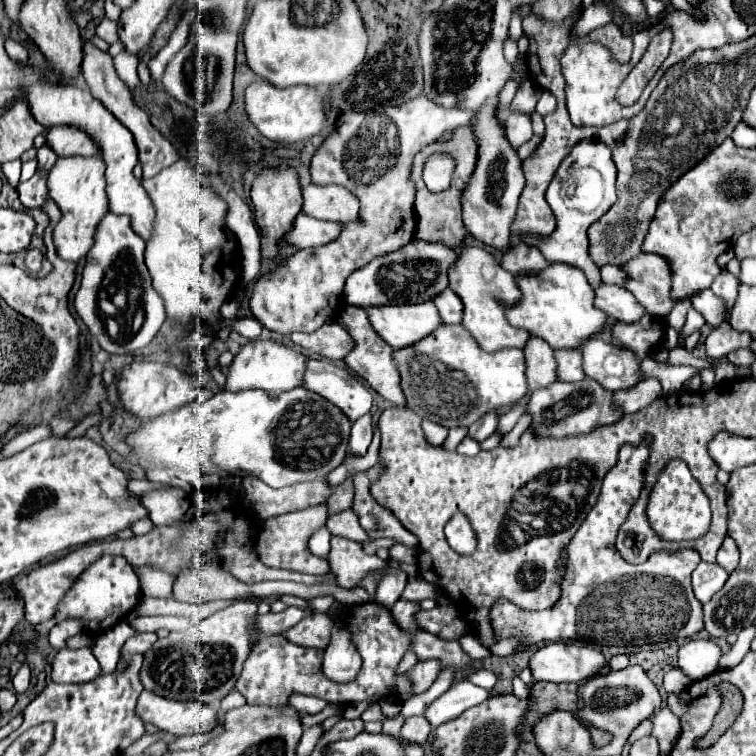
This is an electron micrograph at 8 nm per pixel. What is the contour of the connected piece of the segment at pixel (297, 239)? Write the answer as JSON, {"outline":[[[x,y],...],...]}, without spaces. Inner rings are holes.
{"outline":[[[298,214],[294,218],[294,226],[290,228],[290,234],[286,234],[284,242],[296,246],[296,248],[316,248],[322,244],[328,244],[330,240],[338,238],[342,232],[340,222],[326,222],[326,220],[316,220],[306,214]]]}

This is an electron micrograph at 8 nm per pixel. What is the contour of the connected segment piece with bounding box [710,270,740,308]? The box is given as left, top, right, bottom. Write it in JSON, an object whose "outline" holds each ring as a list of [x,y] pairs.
{"outline":[[[724,270],[718,274],[718,278],[714,278],[710,288],[716,296],[720,296],[728,302],[728,308],[732,308],[736,296],[738,296],[738,286],[740,286],[740,280],[734,274],[730,274],[728,270]]]}

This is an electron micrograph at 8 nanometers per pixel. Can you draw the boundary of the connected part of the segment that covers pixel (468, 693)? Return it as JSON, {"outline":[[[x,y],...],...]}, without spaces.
{"outline":[[[460,680],[460,682],[452,684],[452,688],[446,690],[440,698],[436,698],[424,710],[424,716],[432,724],[432,728],[436,728],[442,722],[448,722],[448,720],[456,718],[458,714],[462,714],[470,706],[476,706],[476,704],[484,702],[490,694],[492,694],[490,690],[478,688],[468,680]]]}

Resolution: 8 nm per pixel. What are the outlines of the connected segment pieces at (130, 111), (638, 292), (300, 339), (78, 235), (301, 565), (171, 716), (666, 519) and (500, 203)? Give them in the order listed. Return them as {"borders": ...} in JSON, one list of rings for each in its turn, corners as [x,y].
{"borders":[[[[84,40],[82,46],[84,46],[84,54],[82,54],[82,78],[88,82],[90,92],[132,132],[138,149],[138,160],[142,164],[142,180],[154,178],[158,172],[162,172],[164,168],[168,168],[176,160],[180,160],[178,152],[172,150],[172,146],[166,146],[166,138],[152,126],[147,112],[137,106],[134,100],[132,100],[130,90],[118,78],[114,66],[112,66],[112,56],[108,52],[98,50],[88,40]]],[[[642,252],[638,258],[632,258],[626,262],[626,266],[620,268],[628,274],[626,288],[630,288],[646,312],[658,318],[666,318],[676,304],[676,300],[670,298],[672,270],[668,260],[658,254]]],[[[326,322],[320,330],[316,330],[312,334],[294,332],[294,334],[290,334],[290,340],[300,348],[320,354],[330,360],[344,360],[346,354],[354,348],[350,334],[336,322]]],[[[70,156],[58,158],[48,176],[50,196],[62,210],[62,220],[54,230],[54,244],[64,260],[78,262],[84,258],[94,244],[94,230],[98,222],[108,214],[108,194],[106,194],[106,178],[104,178],[104,162],[98,156]]],[[[326,504],[316,506],[316,508],[306,508],[300,512],[288,512],[282,516],[276,516],[272,520],[266,520],[260,534],[258,534],[258,556],[268,568],[284,568],[284,570],[298,570],[304,574],[316,574],[324,576],[330,566],[324,558],[314,556],[308,550],[308,538],[326,524]]],[[[142,690],[136,706],[142,722],[150,722],[168,734],[206,736],[218,726],[218,712],[200,700],[178,702]]],[[[672,460],[660,474],[648,502],[648,520],[650,526],[658,532],[660,538],[682,542],[696,540],[708,532],[710,526],[710,504],[702,492],[696,478],[690,474],[688,466],[682,460]]],[[[496,100],[490,104],[484,104],[478,110],[478,118],[474,120],[476,134],[478,134],[478,166],[474,170],[474,178],[470,178],[464,196],[462,196],[462,214],[464,214],[464,224],[466,230],[478,238],[480,242],[498,248],[498,250],[508,250],[512,246],[512,232],[510,232],[510,222],[514,220],[518,198],[524,190],[524,174],[520,160],[516,156],[516,150],[512,150],[508,138],[502,134],[502,126],[498,124],[496,116]]]]}

